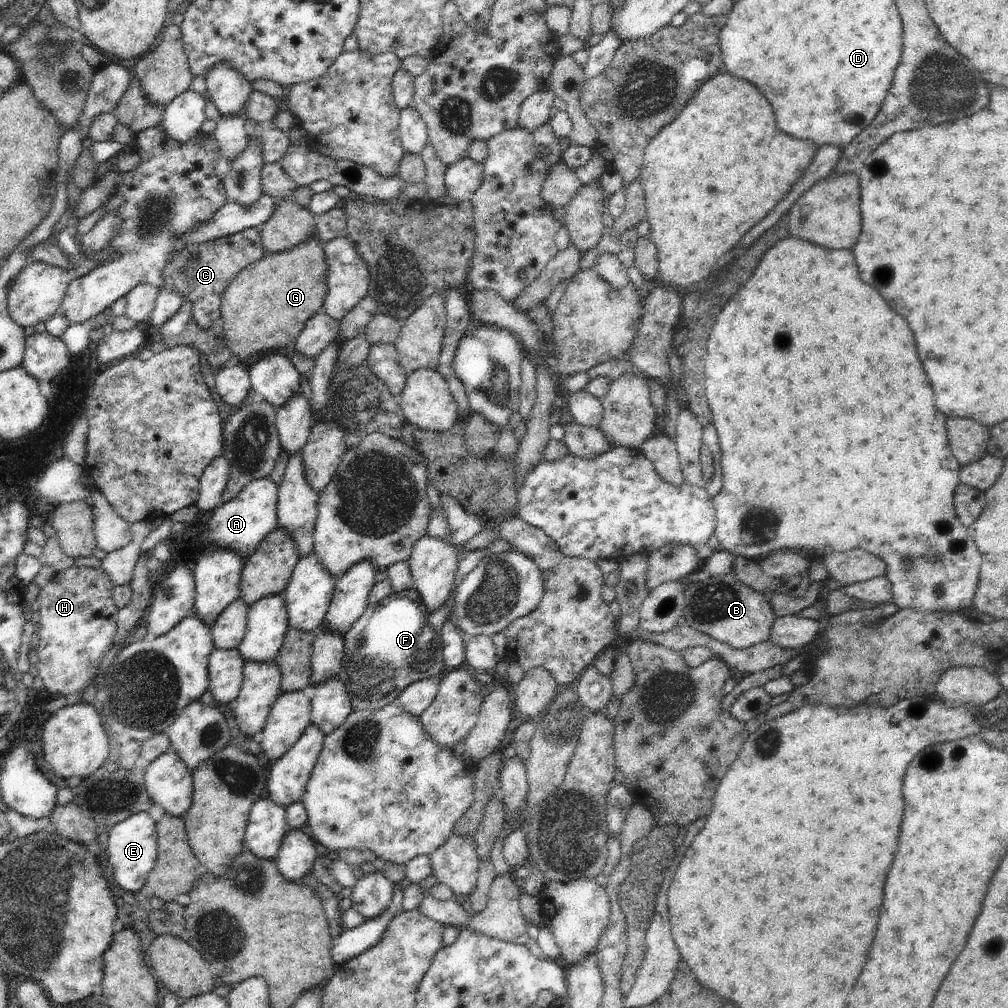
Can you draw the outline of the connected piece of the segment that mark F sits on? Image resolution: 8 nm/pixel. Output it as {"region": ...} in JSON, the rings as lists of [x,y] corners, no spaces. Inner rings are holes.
{"region":[[[414,588],[400,595],[392,593],[376,606],[366,605],[362,616],[343,636],[344,658],[337,676],[344,684],[353,710],[381,709],[394,703],[409,684],[443,673],[444,644],[440,632],[428,624],[430,614]]]}

